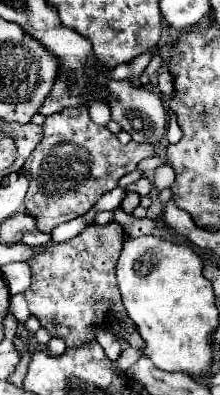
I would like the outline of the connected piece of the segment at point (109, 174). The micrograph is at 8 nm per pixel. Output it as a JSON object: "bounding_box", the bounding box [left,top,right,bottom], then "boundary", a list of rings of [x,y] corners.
{"bounding_box":[24,105,154,233],"boundary":[[[78,105],[78,107],[62,109],[60,113],[48,115],[48,117],[46,117],[46,123],[44,123],[42,127],[44,127],[44,137],[42,137],[42,141],[36,145],[36,149],[30,153],[30,157],[28,157],[26,163],[24,163],[24,173],[26,173],[28,181],[30,181],[30,187],[28,187],[24,205],[26,205],[28,215],[30,215],[30,217],[36,217],[36,229],[38,229],[38,231],[44,231],[44,233],[50,233],[50,231],[52,231],[56,225],[60,225],[60,223],[66,223],[66,221],[72,221],[72,219],[84,215],[88,209],[94,207],[94,203],[96,203],[106,191],[118,187],[118,181],[120,181],[126,173],[132,173],[132,171],[138,167],[138,163],[140,163],[142,159],[146,159],[146,157],[154,157],[154,145],[150,145],[150,143],[136,143],[136,141],[130,141],[128,145],[122,145],[122,143],[118,141],[118,137],[116,137],[114,133],[110,133],[106,127],[92,123],[92,119],[90,119],[90,115],[88,115],[88,105]]]}

